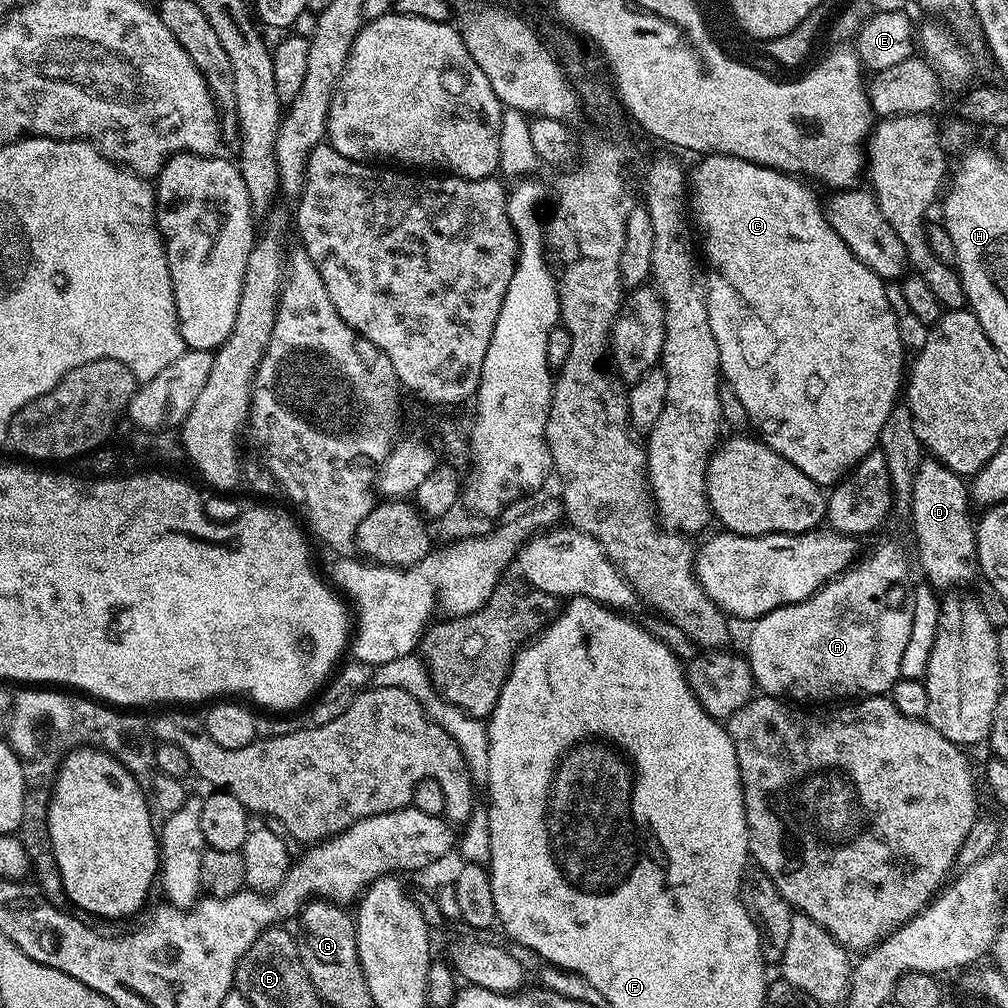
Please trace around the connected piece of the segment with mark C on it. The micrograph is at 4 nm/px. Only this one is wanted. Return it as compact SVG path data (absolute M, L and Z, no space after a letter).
M708 154L701 160L704 161L690 172L690 216L698 236L700 231L700 236L704 239L702 260L706 265L710 330L714 334L714 342L718 342L718 358L723 379L734 390L734 394L738 394L742 406L746 406L749 421L757 428L755 431L764 443L769 444L778 454L782 454L786 462L794 462L794 466L798 466L798 470L802 470L806 478L821 486L835 486L851 473L862 458L866 458L866 454L877 451L882 426L886 426L886 418L890 418L898 403L896 395L899 392L901 395L902 381L906 376L904 340L900 337L902 324L886 298L885 281L881 280L878 274L874 274L870 266L863 264L848 249L846 242L838 238L838 234L834 234L822 207L822 200L804 185L807 183L803 179L733 156Z

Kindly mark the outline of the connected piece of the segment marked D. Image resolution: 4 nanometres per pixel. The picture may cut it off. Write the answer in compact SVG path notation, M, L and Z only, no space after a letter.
M931 458L921 459L920 469L914 478L914 486L912 487L910 513L912 512L912 528L916 531L916 552L920 555L920 568L924 571L923 579L937 590L952 590L957 586L964 586L960 584L964 584L967 580L972 580L975 576L978 576L978 561L976 559L976 524L974 523L974 516L972 520L972 512L968 509L968 504L970 505L970 484L965 477L954 474L954 470L950 470L946 465L937 460Z

